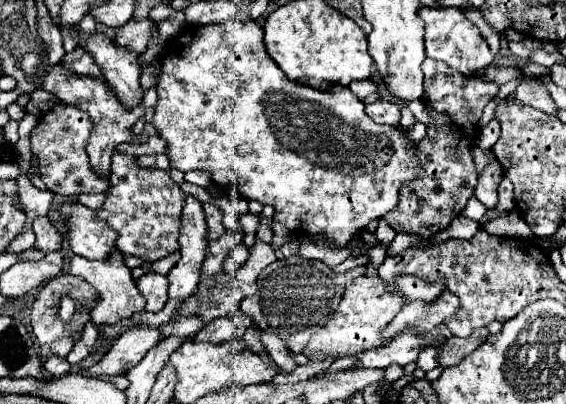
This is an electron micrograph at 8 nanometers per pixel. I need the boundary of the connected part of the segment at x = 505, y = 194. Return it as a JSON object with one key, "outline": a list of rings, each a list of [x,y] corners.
{"outline":[[[501,177],[499,183],[499,207],[495,207],[495,211],[499,215],[511,211],[515,207],[515,199],[513,199],[513,183],[507,177]]]}

